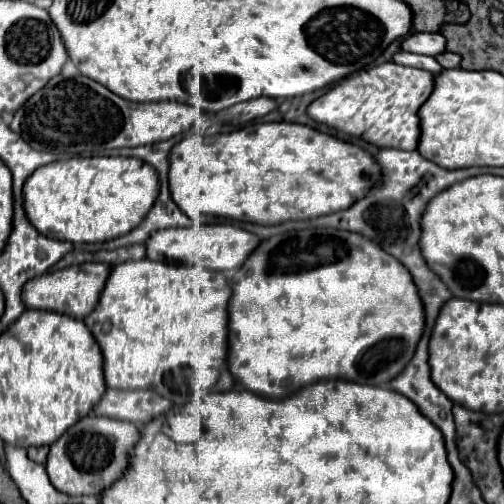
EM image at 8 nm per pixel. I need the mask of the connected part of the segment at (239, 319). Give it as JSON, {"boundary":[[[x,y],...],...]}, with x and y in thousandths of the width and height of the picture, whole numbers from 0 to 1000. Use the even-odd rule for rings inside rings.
{"boundary":[[[601,454],[585,462],[565,466],[542,466],[534,474],[522,474],[490,510],[490,518],[470,534],[470,542],[458,550],[458,597],[450,609],[450,724],[466,756],[510,780],[538,792],[562,792],[593,776],[601,764],[613,764],[633,752],[677,748],[692,756],[716,756],[736,764],[756,764],[776,756],[776,748],[788,748],[800,736],[800,724],[815,716],[815,700],[823,700],[823,685],[831,677],[831,661],[839,661],[839,621],[831,621],[831,581],[823,581],[823,565],[815,565],[815,546],[784,510],[772,502],[760,502],[752,486],[740,478],[728,478],[728,470],[712,470],[712,462],[696,458],[673,458],[673,454]]]}

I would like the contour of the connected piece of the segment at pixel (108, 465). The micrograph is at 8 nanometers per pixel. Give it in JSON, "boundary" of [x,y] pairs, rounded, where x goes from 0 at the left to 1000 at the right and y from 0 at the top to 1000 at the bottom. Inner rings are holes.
{"boundary":[[[177,819],[173,827],[165,827],[161,835],[153,835],[149,843],[141,843],[121,867],[117,875],[109,875],[97,891],[93,903],[93,942],[105,958],[109,970],[117,970],[121,978],[133,982],[192,982],[196,974],[204,974],[212,962],[220,962],[224,954],[232,954],[244,942],[244,931],[256,923],[256,895],[260,883],[268,883],[268,875],[276,875],[276,847],[256,839],[256,835],[232,835],[232,831],[216,831],[216,827],[192,827],[185,819]]]}

